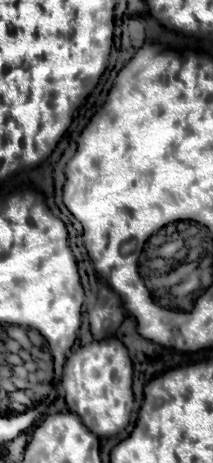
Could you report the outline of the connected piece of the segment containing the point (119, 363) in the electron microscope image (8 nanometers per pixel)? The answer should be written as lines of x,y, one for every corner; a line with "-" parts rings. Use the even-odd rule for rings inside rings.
106,338
80,346
70,354
64,366
62,386
70,412
78,414
84,426
96,436
114,436
130,422
134,394
132,394
132,362
126,346
118,338

